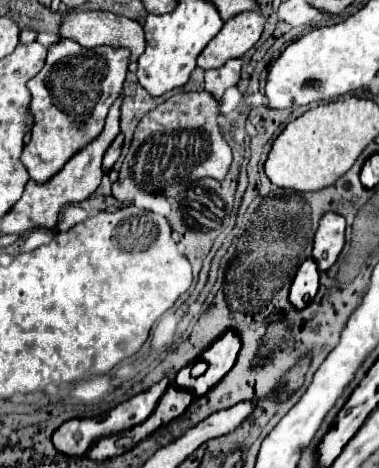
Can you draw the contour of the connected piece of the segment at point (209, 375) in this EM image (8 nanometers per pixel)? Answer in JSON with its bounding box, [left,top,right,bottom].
[175,329,241,397]

